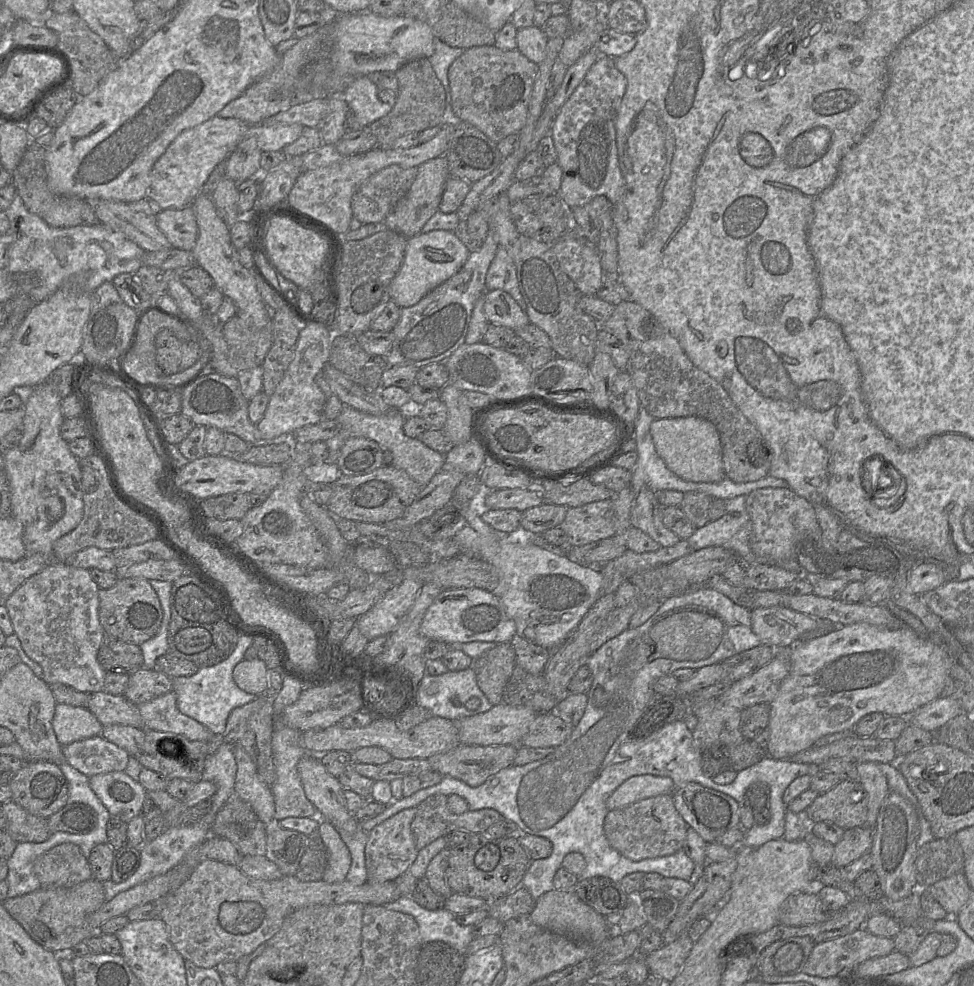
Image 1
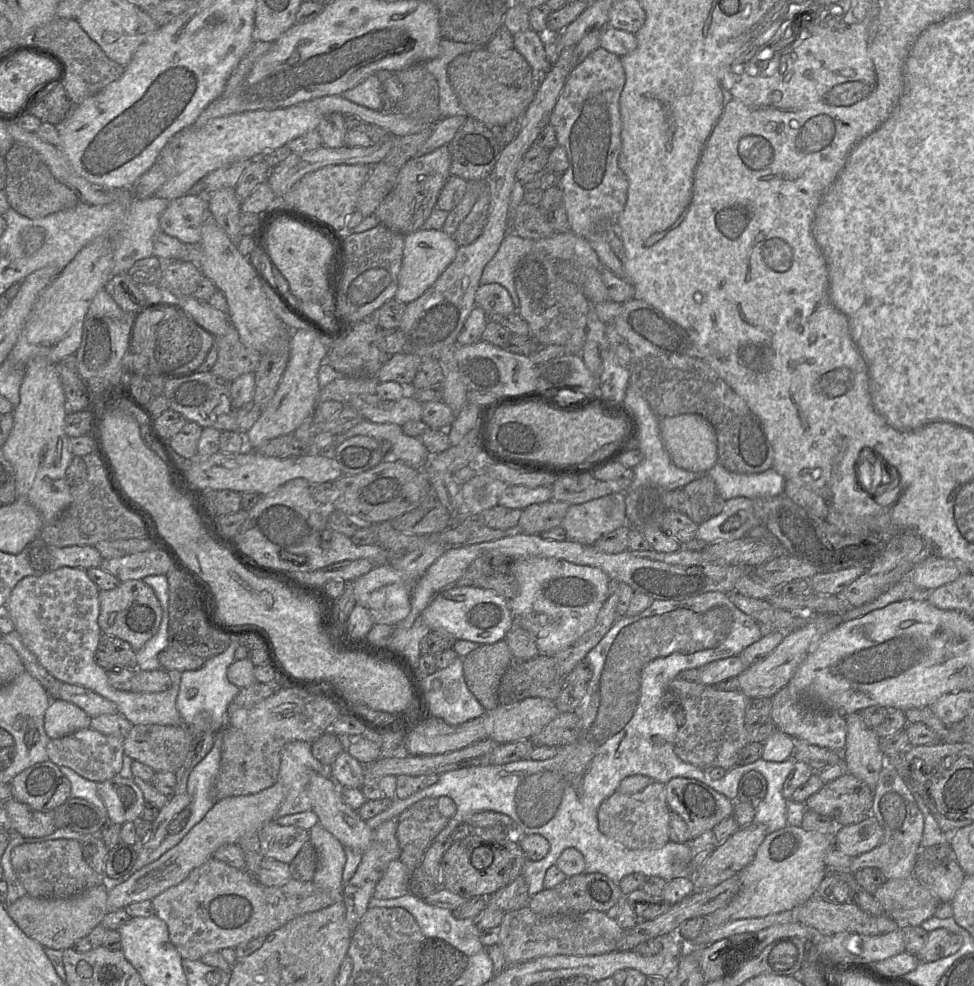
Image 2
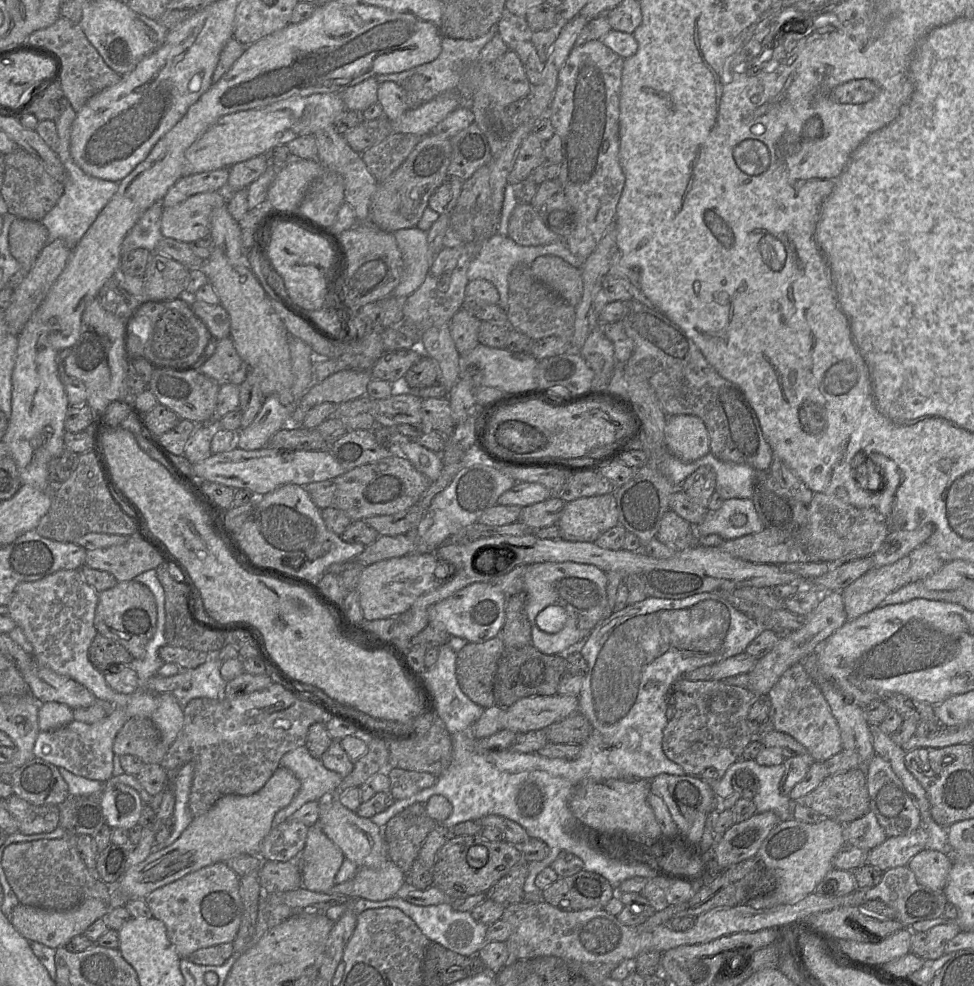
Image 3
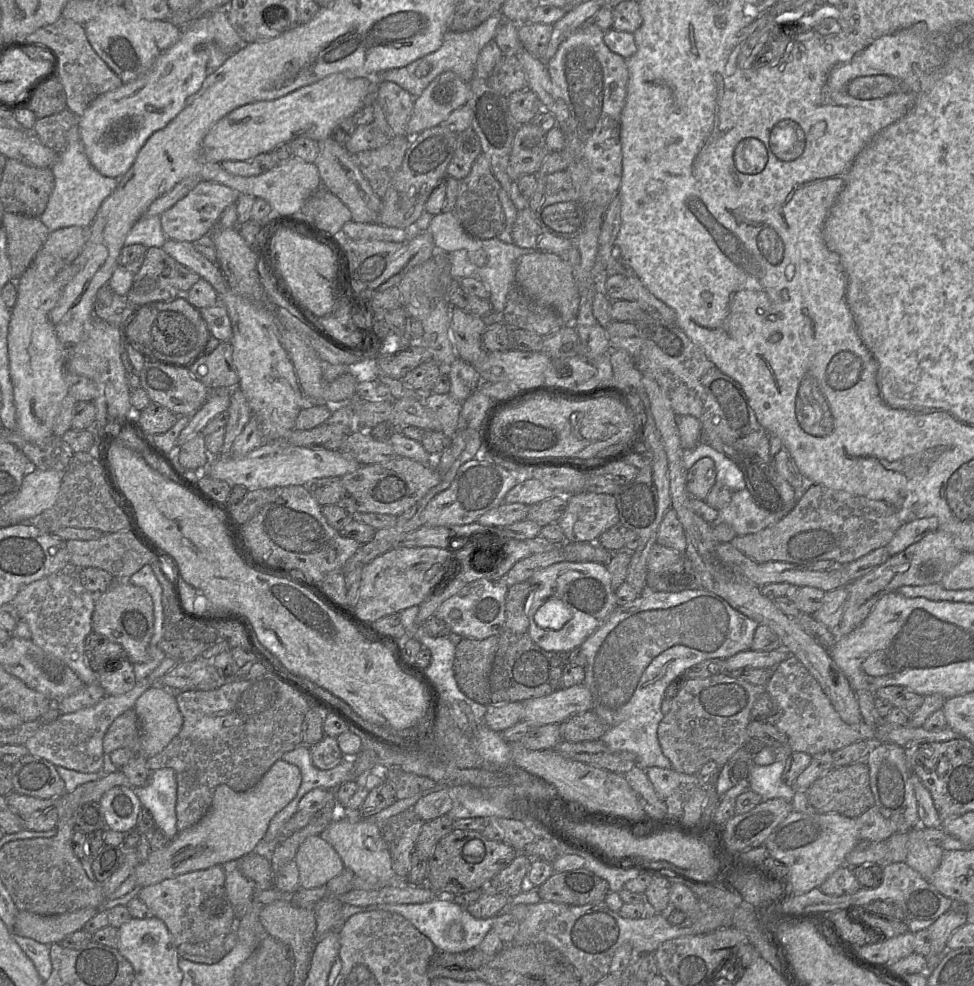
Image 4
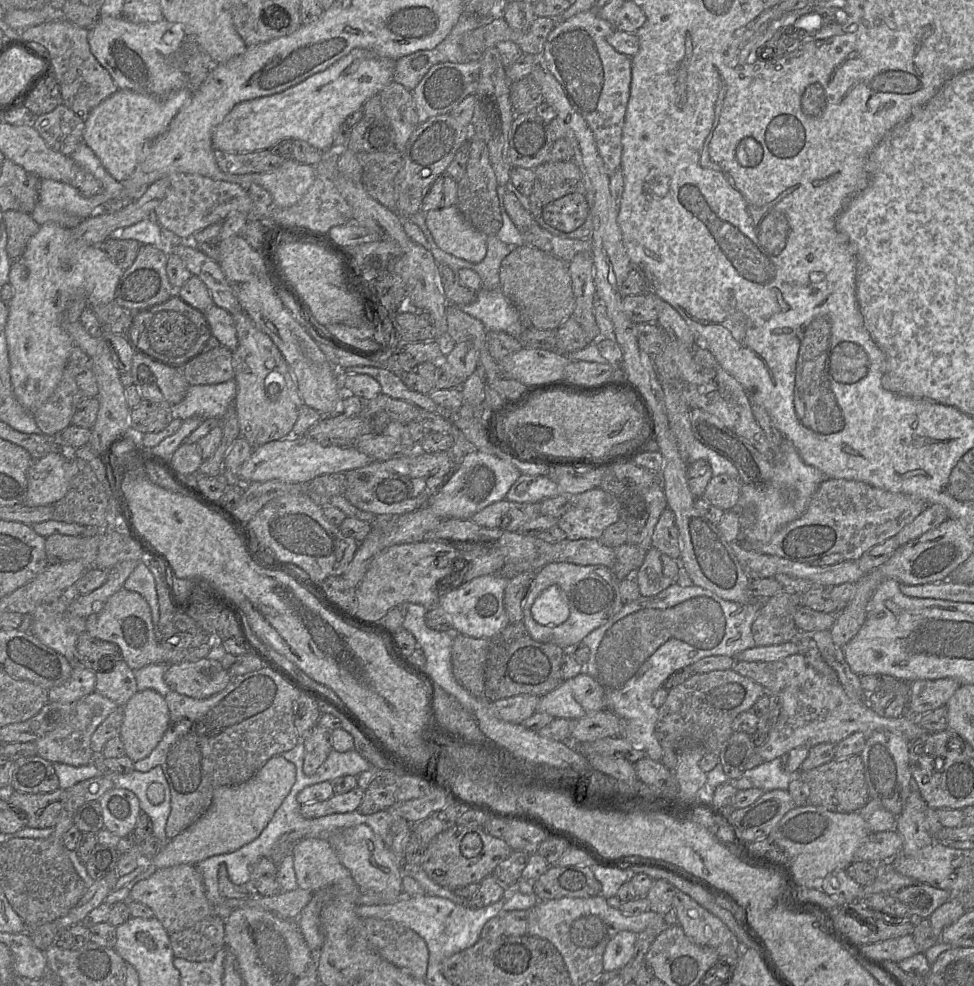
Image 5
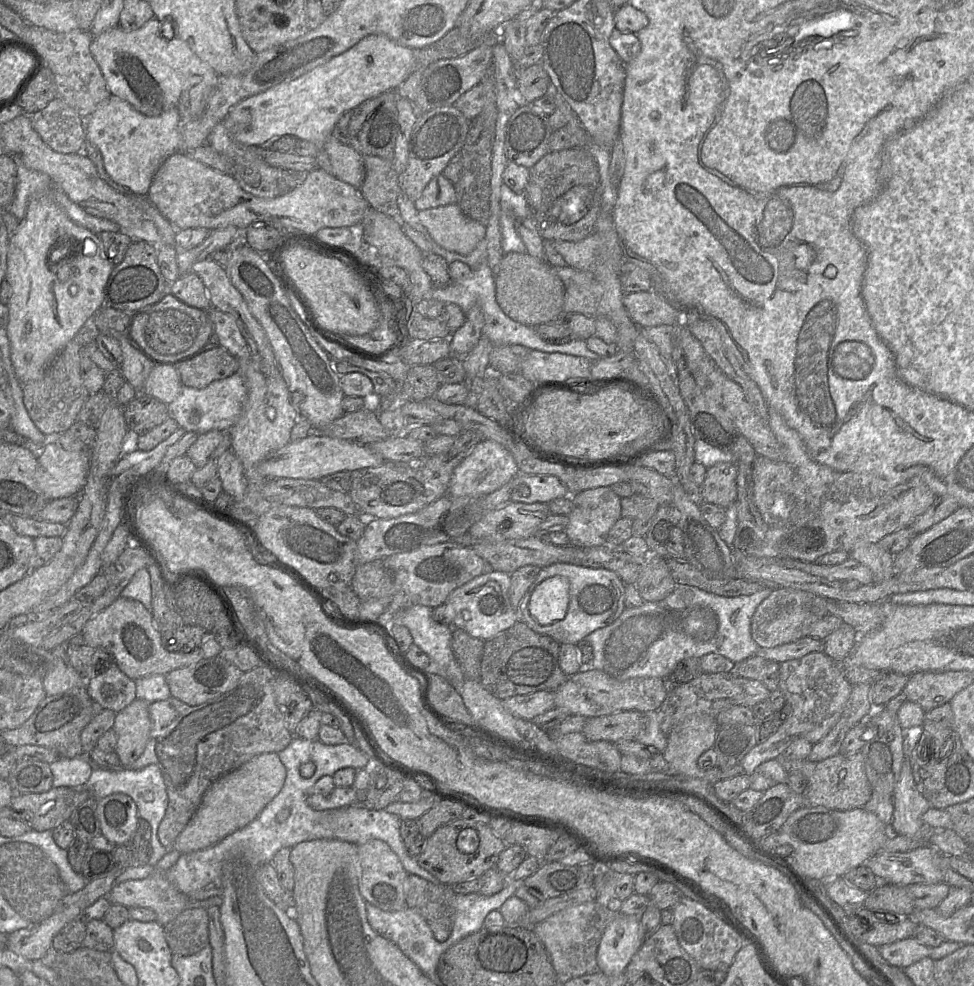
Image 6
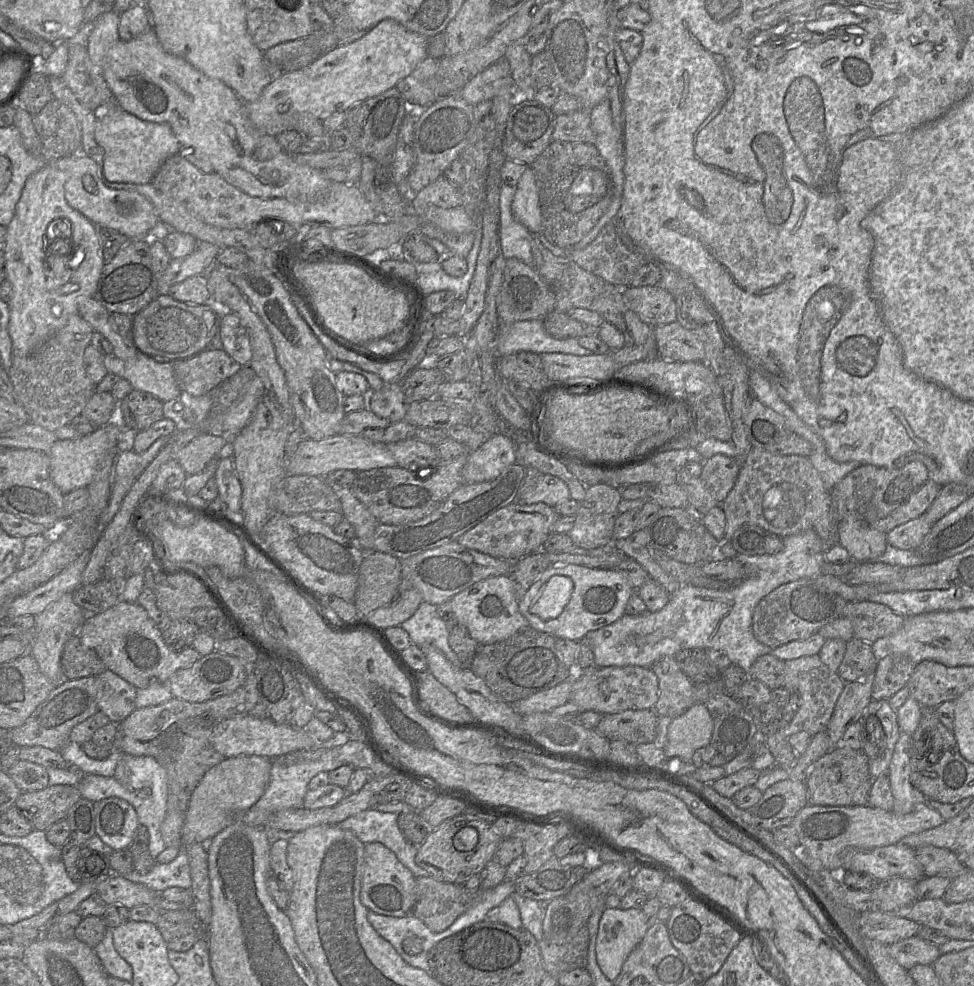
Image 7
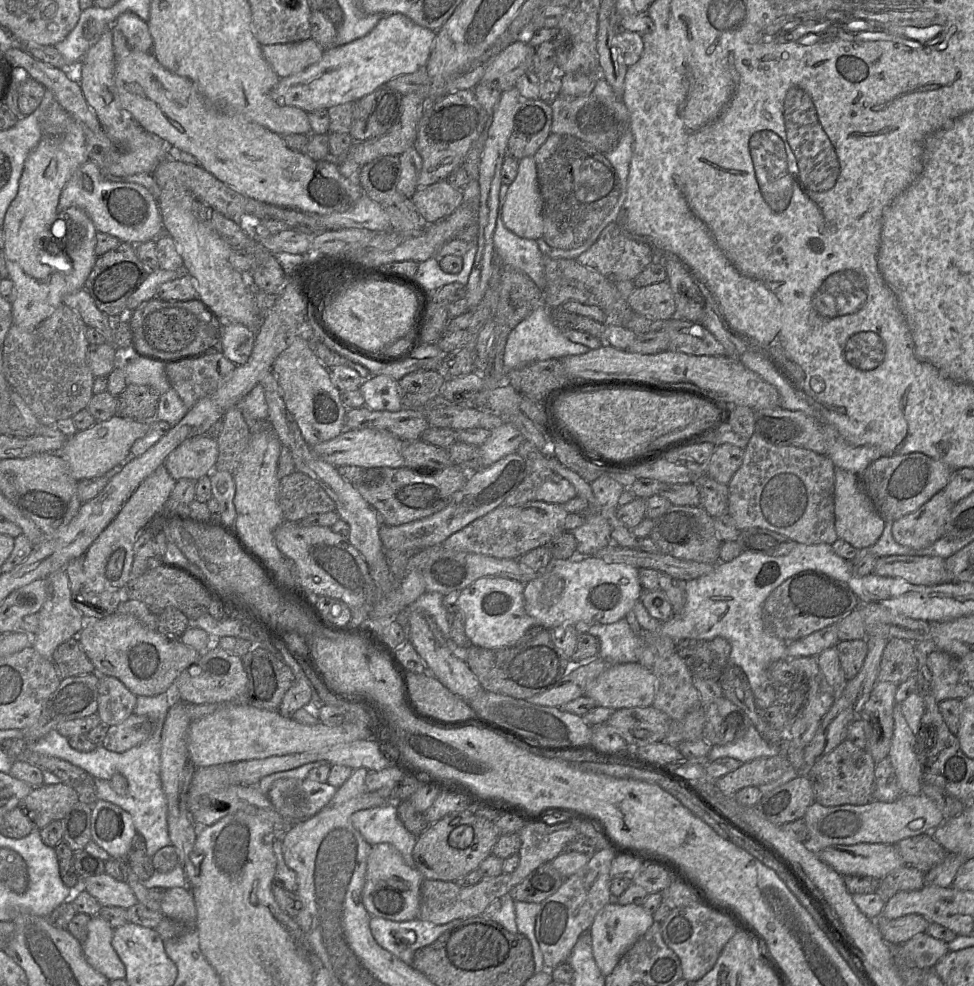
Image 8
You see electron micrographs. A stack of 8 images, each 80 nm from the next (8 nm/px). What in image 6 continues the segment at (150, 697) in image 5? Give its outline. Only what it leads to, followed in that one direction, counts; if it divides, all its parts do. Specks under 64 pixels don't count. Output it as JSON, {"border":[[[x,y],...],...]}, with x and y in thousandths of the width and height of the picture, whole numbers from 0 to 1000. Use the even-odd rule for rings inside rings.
{"border":[[[139,708],[119,725],[116,735],[120,745],[118,764],[123,770],[125,779],[132,778],[149,761],[155,739],[152,720],[154,714]]]}

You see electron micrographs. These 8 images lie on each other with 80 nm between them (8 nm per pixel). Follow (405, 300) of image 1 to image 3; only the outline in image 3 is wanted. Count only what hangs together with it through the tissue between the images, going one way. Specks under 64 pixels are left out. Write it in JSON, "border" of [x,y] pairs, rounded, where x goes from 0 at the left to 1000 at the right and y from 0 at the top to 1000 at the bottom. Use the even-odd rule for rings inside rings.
{"border":[[[427,230],[408,233],[403,235],[403,238],[413,257],[414,276],[411,287],[406,292],[402,299],[409,303],[416,304],[435,286],[448,258],[444,257],[440,252],[438,245],[438,236]]]}

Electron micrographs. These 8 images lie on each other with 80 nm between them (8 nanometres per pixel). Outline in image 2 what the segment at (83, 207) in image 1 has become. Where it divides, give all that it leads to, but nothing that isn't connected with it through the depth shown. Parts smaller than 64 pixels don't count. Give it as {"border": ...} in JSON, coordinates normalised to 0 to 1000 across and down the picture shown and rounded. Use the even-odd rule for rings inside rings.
{"border":[[[14,146],[5,157],[7,181],[5,195],[12,212],[28,221],[43,221],[53,216],[77,210],[80,198],[61,185],[40,156],[24,146]]]}

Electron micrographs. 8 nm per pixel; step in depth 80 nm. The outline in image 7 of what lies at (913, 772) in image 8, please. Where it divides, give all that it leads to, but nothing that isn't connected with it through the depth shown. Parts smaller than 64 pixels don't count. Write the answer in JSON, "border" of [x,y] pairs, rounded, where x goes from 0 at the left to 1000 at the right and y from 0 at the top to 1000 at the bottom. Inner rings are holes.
{"border":[[[924,742],[912,780],[914,798],[918,808],[917,824],[921,826],[932,826],[937,823],[941,816],[952,813],[950,807],[941,799],[939,799],[935,793],[935,746],[936,745],[929,742]]]}

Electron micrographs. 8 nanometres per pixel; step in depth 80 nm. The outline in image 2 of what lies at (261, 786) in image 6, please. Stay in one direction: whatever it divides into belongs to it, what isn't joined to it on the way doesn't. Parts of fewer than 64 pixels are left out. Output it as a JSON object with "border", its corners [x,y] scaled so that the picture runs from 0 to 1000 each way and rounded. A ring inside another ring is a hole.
{"border":[[[285,793],[263,805],[239,807],[222,812],[210,829],[177,861],[160,873],[134,886],[123,897],[112,899],[111,925],[129,922],[136,916],[155,914],[169,903],[189,894],[196,883],[218,870],[219,865],[230,856],[245,853],[265,845],[276,833],[283,832],[283,824],[292,811],[292,800]]]}

